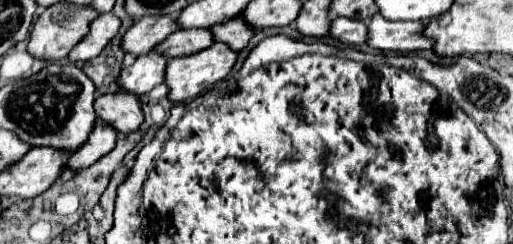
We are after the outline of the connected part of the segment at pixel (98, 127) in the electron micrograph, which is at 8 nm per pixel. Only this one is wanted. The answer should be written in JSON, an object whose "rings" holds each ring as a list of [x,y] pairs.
{"rings":[[[97,120],[89,140],[79,150],[75,150],[73,156],[69,158],[69,168],[79,170],[91,166],[101,156],[109,154],[115,148],[115,142],[117,142],[117,130],[103,120]]]}

